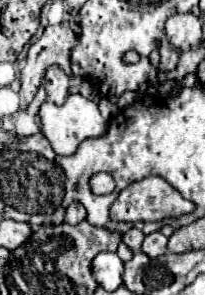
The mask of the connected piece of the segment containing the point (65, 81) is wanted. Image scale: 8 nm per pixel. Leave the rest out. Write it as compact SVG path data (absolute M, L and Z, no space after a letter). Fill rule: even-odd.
M51 66L45 74L45 88L53 104L63 104L69 96L69 76L59 66Z

